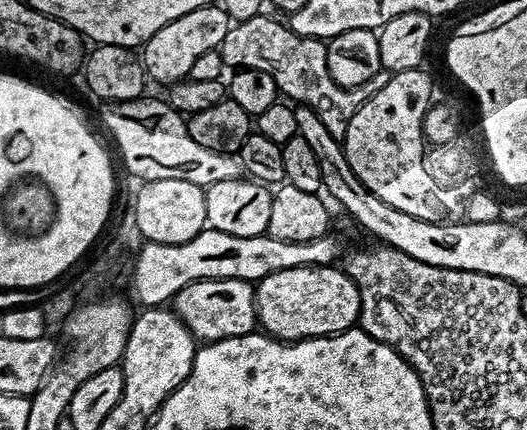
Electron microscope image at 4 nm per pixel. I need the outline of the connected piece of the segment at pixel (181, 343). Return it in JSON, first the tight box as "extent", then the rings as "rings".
{"extent":[120,306,198,391],"rings":[[[168,306],[150,307],[140,313],[142,315],[134,318],[133,328],[129,330],[120,369],[129,371],[129,375],[165,375],[165,387],[173,391],[191,373],[198,344],[176,311]]]}

